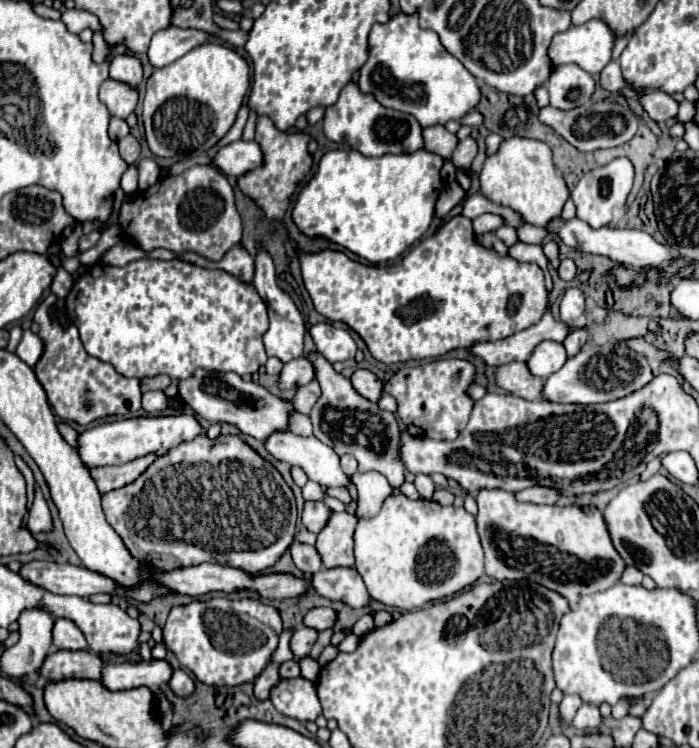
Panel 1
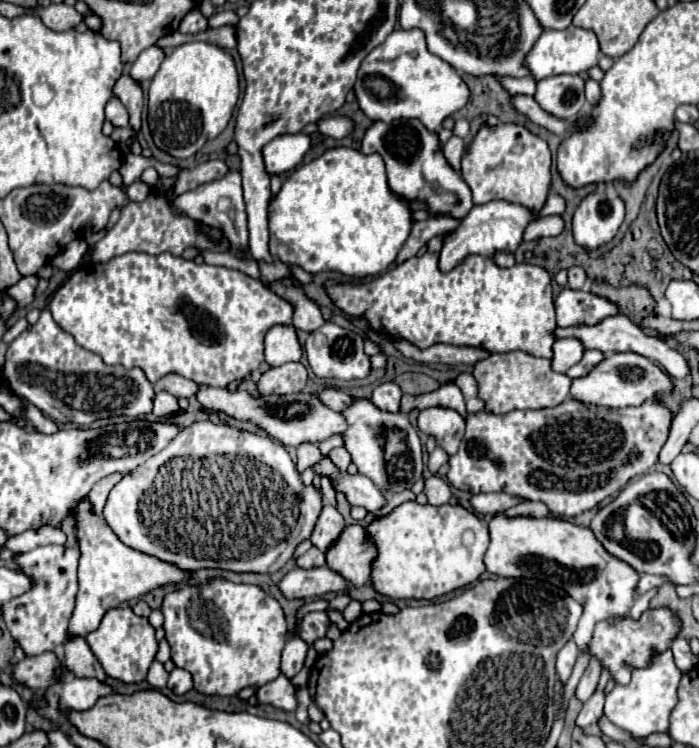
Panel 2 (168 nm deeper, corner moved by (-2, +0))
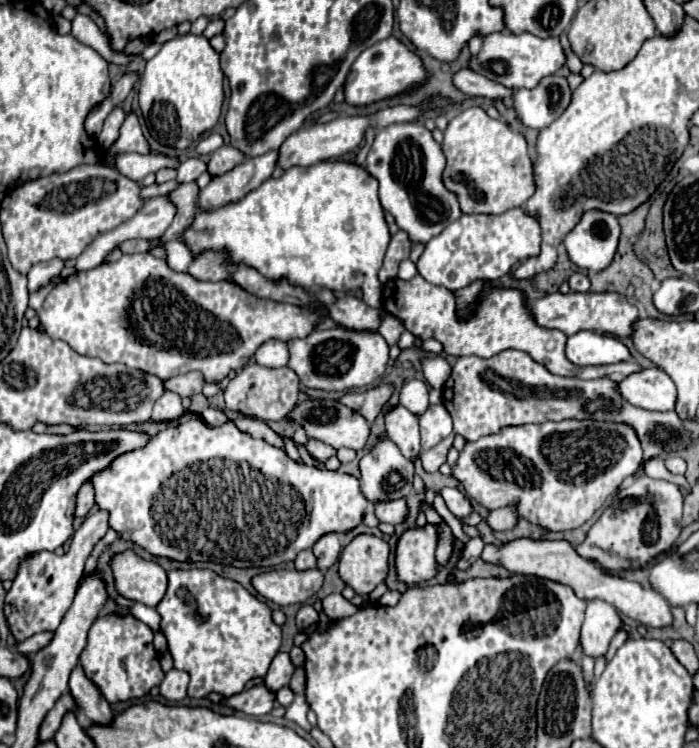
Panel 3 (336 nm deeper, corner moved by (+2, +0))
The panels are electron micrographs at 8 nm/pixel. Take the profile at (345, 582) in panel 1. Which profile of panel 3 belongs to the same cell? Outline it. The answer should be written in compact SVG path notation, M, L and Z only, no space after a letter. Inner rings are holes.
M280 569L260 573L252 579L254 589L268 601L278 605L304 603L322 587L322 571L320 569Z

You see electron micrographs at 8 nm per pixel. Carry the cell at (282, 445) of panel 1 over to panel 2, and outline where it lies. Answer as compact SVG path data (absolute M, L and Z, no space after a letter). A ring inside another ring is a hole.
M322 457L318 463L312 465L316 475L324 475L332 481L334 489L344 493L350 505L360 505L366 511L374 513L378 511L382 505L386 505L386 497L382 495L382 491L368 479L362 477L360 473L350 475L348 471L340 471L330 457Z

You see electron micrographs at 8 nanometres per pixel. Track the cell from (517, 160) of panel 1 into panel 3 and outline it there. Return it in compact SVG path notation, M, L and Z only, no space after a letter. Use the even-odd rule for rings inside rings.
M468 107L460 111L456 117L448 121L444 129L442 151L446 157L446 167L442 171L442 183L450 189L460 203L462 213L484 213L484 215L500 215L508 209L522 207L524 201L534 193L534 173L532 173L532 159L528 155L528 145L524 135L512 131L504 121L492 119L480 107Z

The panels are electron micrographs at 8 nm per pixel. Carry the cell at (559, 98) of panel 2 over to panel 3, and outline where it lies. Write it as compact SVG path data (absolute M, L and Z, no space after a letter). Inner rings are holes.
M544 77L534 89L514 93L514 111L518 119L532 129L544 129L556 121L570 105L572 91L564 77Z

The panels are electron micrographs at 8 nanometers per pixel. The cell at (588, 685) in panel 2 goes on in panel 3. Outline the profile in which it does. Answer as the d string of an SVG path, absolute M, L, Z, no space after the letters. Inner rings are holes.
M590 599L580 635L584 655L592 655L592 657L604 655L610 645L610 639L620 627L622 627L622 619L610 603L602 599Z

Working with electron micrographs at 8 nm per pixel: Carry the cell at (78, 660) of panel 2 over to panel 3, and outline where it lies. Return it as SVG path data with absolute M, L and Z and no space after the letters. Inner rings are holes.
M80 665L70 675L70 693L78 701L80 711L90 719L90 723L112 725L114 713L110 709L110 703L102 697L98 687L84 675Z

